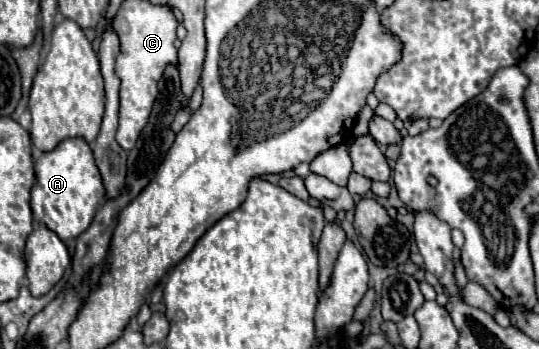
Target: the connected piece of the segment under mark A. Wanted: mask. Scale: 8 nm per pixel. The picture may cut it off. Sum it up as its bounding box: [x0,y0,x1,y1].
[31,137,105,241]

